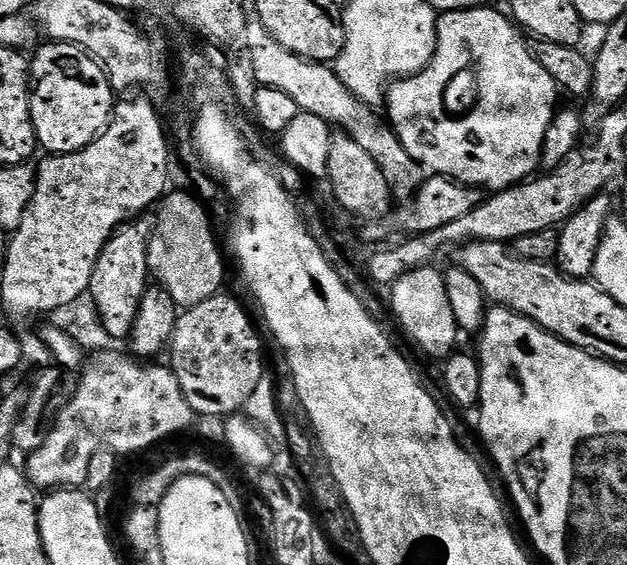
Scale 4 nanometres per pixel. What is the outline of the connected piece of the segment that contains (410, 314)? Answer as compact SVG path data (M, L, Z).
M436 267L412 269L396 280L396 284L390 289L392 309L396 312L401 327L408 332L409 339L422 352L429 353L432 357L440 357L439 359L447 359L457 348L458 330L454 310L450 308L450 298L446 296L444 273L432 268Z

